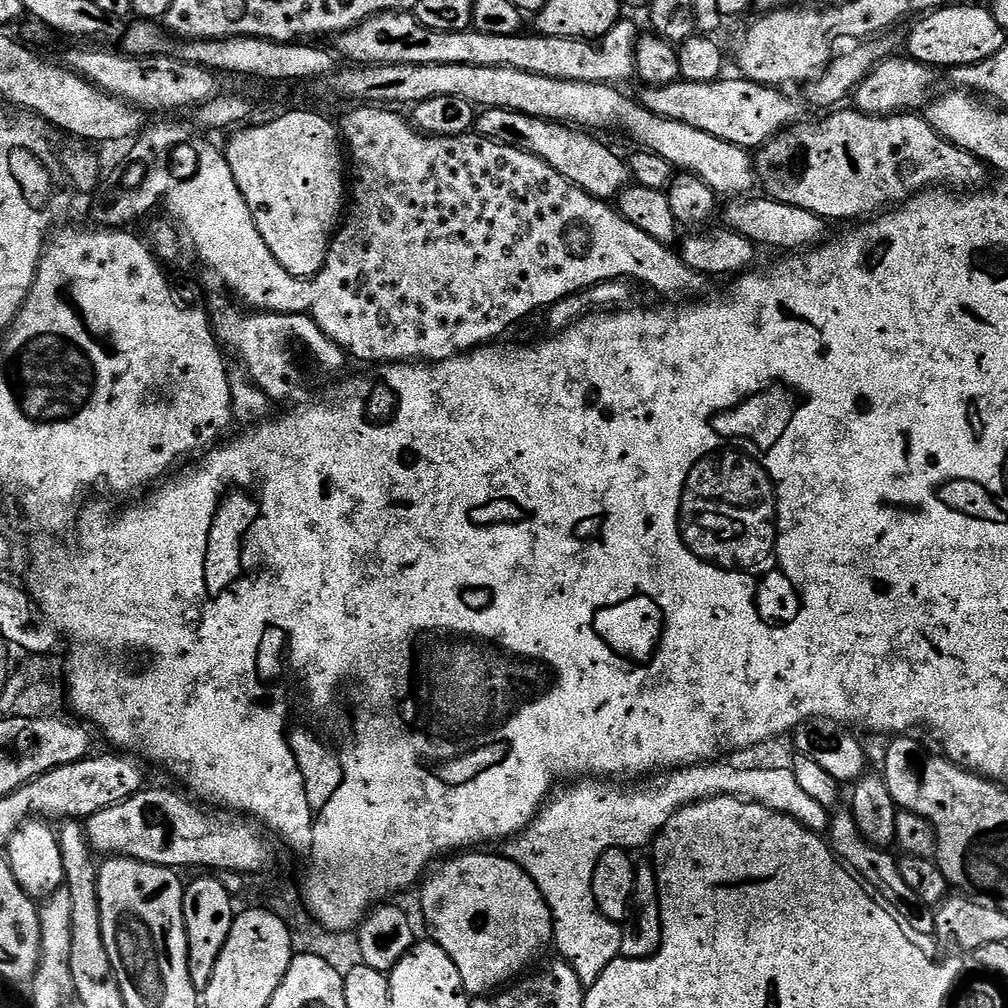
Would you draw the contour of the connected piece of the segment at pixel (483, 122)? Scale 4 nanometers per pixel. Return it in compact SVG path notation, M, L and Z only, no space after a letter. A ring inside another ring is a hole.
M486 108L475 113L474 132L488 140L514 146L526 154L542 158L542 162L558 170L562 178L598 200L608 202L619 197L621 188L630 180L629 161L624 156L620 157L614 149L607 148L600 140L595 140L591 131L561 124L558 120L543 120L537 116L522 114L518 110Z

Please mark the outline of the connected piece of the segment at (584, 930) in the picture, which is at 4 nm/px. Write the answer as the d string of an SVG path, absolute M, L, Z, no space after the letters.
M701 762L674 768L637 783L640 784L637 788L632 785L635 784L632 782L625 783L628 785L623 788L620 785L623 783L605 782L600 778L577 779L553 791L531 824L507 841L508 859L528 871L531 880L538 886L539 892L546 898L547 906L551 910L552 940L559 950L557 953L561 959L568 961L571 968L578 974L581 984L587 986L594 983L601 976L602 970L620 956L623 927L617 921L606 918L598 910L594 899L594 867L597 866L600 855L608 848L629 846L628 844L646 843L647 845L655 841L657 832L663 830L666 822L671 816L678 814L678 810L682 810L688 804L696 804L699 800L709 800L714 796L739 796L745 802L764 804L776 812L793 816L812 832L827 833L829 809L824 808L822 802L810 798L810 794L806 794L806 790L798 786L798 778L794 778L791 767L728 769L726 765L720 763L724 762Z

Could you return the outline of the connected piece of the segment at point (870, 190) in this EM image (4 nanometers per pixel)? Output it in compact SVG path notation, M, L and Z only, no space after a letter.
M848 107L829 111L825 115L829 115L825 120L805 119L803 122L790 124L755 153L756 171L762 184L768 187L766 192L771 199L781 200L790 206L798 206L802 210L810 210L828 222L832 220L856 222L887 209L889 205L899 206L933 186L983 185L980 183L983 182L986 171L984 161L979 160L973 152L962 150L945 136L938 135L928 125L923 115L874 116L870 112Z

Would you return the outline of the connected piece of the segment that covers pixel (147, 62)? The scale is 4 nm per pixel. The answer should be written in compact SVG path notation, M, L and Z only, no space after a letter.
M72 48L62 60L73 72L103 92L119 96L145 113L176 112L179 108L195 109L199 105L209 104L222 91L221 77L217 73L183 64L175 56L130 56L117 52L91 52L88 48Z

